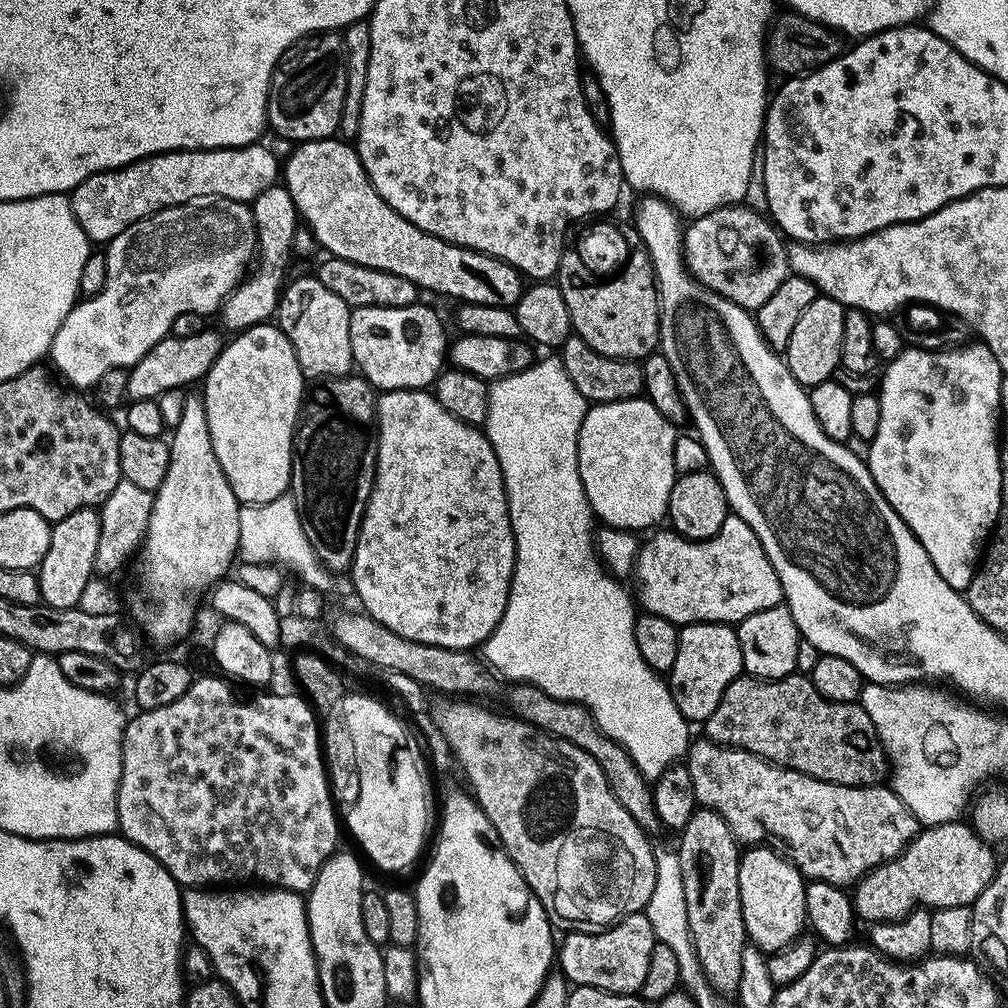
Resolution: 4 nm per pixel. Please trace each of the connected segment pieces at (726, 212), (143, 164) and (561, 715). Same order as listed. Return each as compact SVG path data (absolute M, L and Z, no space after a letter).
M729 206L697 216L691 221L692 225L685 227L682 232L682 255L687 271L701 289L734 302L739 308L755 310L782 286L789 276L788 253L781 233L774 227L773 221L767 215L755 212L745 206Z
M264 142L247 144L241 148L179 148L173 152L156 152L152 156L136 160L133 164L112 168L109 172L99 172L86 178L77 188L72 189L70 203L74 218L88 235L89 241L96 243L97 240L100 243L97 245L104 246L118 234L122 234L126 226L163 208L210 196L225 196L231 200L251 202L258 194L262 194L262 190L277 183L277 180L276 156Z
M516 682L509 688L512 689L508 692L508 700L512 703L516 710L515 715L519 719L526 720L537 728L586 750L586 754L590 754L590 758L594 758L594 762L602 766L610 790L616 795L618 802L622 802L622 806L626 806L629 814L640 823L640 827L649 834L655 833L655 828L661 827L660 820L656 816L656 804L652 801L652 788L649 781L644 779L631 754L621 744L614 742L600 731L596 719L583 704L573 704L570 700L555 700L534 684Z

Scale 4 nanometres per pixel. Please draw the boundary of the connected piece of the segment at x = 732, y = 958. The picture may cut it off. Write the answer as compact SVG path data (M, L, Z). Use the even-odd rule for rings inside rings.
M697 807L679 836L678 855L682 866L682 890L686 890L686 918L700 968L713 992L739 993L742 954L746 947L738 886L741 849L724 819L709 808Z

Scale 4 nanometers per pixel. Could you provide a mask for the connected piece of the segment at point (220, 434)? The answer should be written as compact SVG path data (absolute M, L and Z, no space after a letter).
M275 323L256 324L237 331L233 336L236 337L225 343L220 357L202 381L206 422L216 461L222 466L224 477L230 482L237 500L244 506L265 504L285 495L292 482L292 442L306 400L306 377L298 366L290 338L286 338Z

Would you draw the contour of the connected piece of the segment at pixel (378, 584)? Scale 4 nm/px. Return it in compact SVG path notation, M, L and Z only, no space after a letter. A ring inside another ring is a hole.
M384 394L377 395L376 398L376 481L372 484L372 496L364 511L364 521L360 527L356 553L350 569L356 596L364 603L361 604L363 611L402 638L443 648L475 649L475 644L476 647L483 645L499 626L508 605L512 575L516 572L516 536L512 532L512 519L508 513L508 495L504 489L502 466L487 435L479 427L467 424L466 421L450 414L450 410L442 406L442 402L433 399L429 404L411 404L408 400L396 400L393 404L388 404L387 399L389 400L389 397Z

